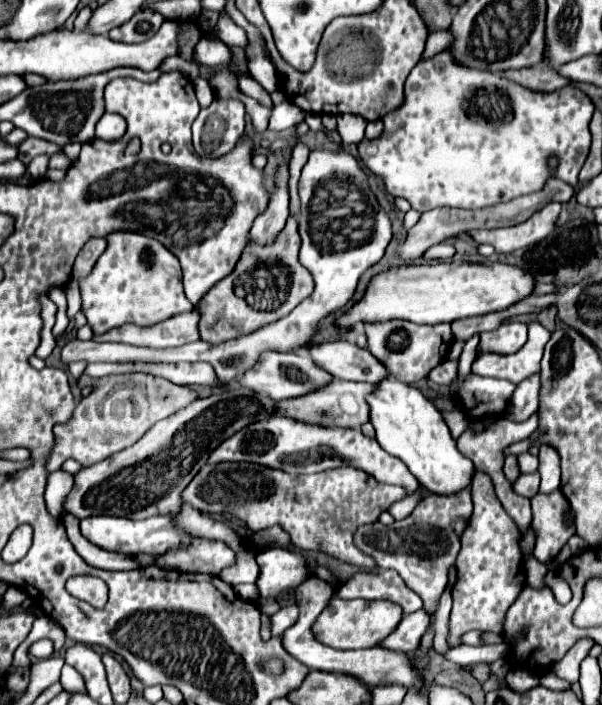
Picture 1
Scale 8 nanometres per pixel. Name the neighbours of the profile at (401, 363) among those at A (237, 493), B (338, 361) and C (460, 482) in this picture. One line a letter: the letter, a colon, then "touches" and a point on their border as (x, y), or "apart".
A: apart
B: touches (378, 360)
C: touches (400, 380)

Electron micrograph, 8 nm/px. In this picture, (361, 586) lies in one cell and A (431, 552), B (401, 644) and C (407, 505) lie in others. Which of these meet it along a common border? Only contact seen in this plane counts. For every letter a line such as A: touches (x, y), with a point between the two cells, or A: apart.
A: touches (404, 582)
B: touches (412, 612)
C: apart

